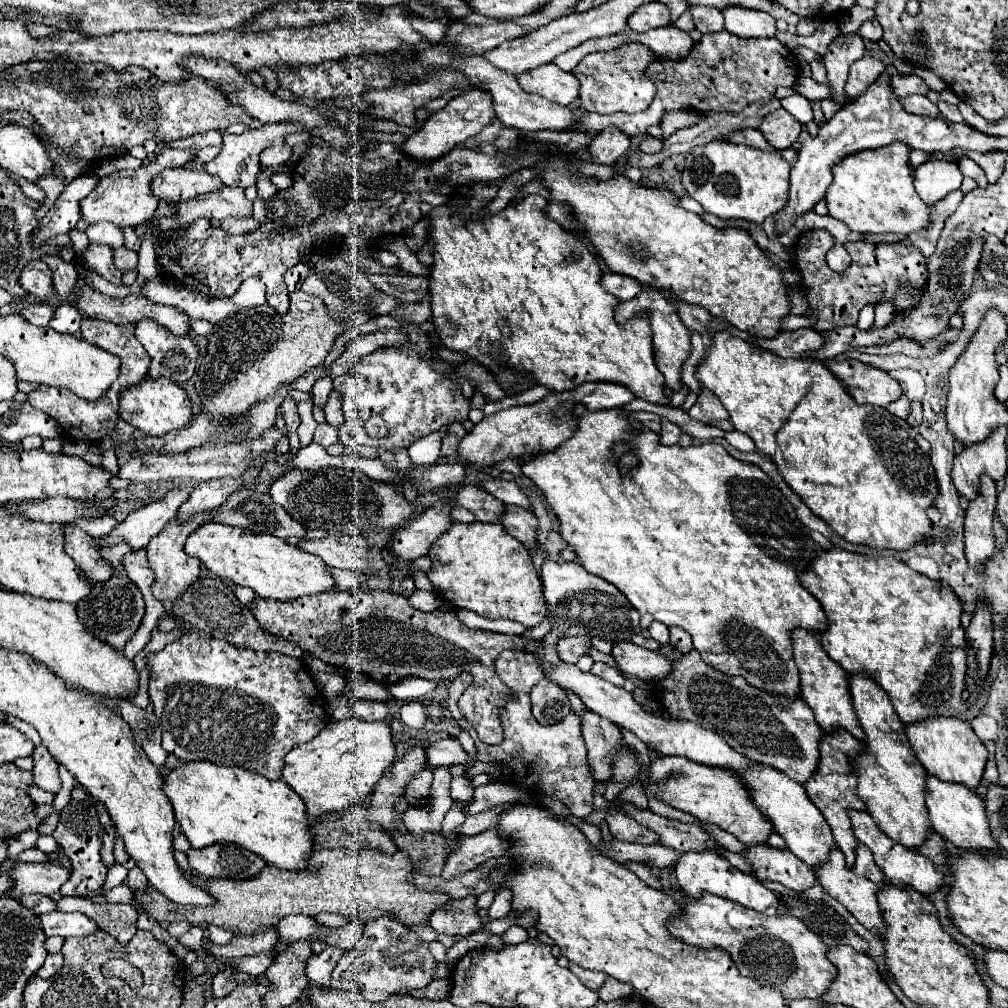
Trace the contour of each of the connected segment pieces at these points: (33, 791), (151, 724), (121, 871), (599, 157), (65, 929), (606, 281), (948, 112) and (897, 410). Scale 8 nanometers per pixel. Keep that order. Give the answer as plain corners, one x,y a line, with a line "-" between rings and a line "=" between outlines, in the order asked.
29,786
27,792
29,792
29,798
31,798
35,804
51,804
53,798
55,798
55,794
43,792
43,790
39,790
37,786
=
127,698
117,700
117,708
125,722
131,726
135,740
141,744
145,754
157,764
163,766
167,752
161,748
161,728
157,724
157,718
151,708
135,708
=
115,862
115,864
109,868
105,882
101,888
103,888
104,892
110,890
111,888
121,884
121,882
125,880
125,876
127,876
127,868
=
607,128
607,132
595,136
589,152
593,156
593,162
597,164
615,164
621,156
629,152
629,148
631,138
625,132
619,132
617,128
=
49,912
41,914
41,928
47,936
89,936
91,932
97,932
99,926
95,920
81,912
=
609,272
603,276
601,286
607,292
611,292
613,296
617,296
619,300
631,300
633,298
633,278
631,276
=
937,102
937,106
939,106
941,116
945,116
947,120
951,120
951,122
965,122
963,116
961,116
961,112
957,110
957,106
947,104
947,102
=
901,396
899,400
891,402
891,404
887,406
887,410
889,410
893,416
907,418
907,416
909,416
909,412
911,412
911,402
909,402
909,398
907,398
907,396

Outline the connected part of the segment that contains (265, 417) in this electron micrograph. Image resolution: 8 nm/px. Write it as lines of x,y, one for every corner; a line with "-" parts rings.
297,382
291,384
291,386
283,386
275,398
269,398
269,400
265,400
265,402
261,402
261,404
257,404
257,406
253,408
253,412
251,412
251,424
253,424
253,428
245,434
245,440
259,438
269,426
273,426
277,408
279,408
281,402
285,400
287,392
293,390
293,388
297,390

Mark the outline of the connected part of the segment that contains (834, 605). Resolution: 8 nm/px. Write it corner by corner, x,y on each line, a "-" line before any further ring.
831,546
829,550
821,550
819,556
807,566
805,572
799,572
799,582
821,602
821,606
825,608
825,616
827,616
827,628
823,632
819,632
819,640
821,646
825,648
825,652
839,664
845,668
847,674
857,674
863,672
867,676
871,676
887,694
889,700
895,708
895,712
899,714
899,718
905,724
913,724
919,720
925,720
927,716
957,716
961,710
965,710
967,706
961,700
961,694
965,690
965,672
967,672
967,642
965,642
965,632
961,628
961,612
963,612
963,604
959,600
959,596
953,590
945,590
941,582
931,580
915,570
911,570
905,562
897,562
891,556
883,556
883,558
869,558
857,552
847,552
841,546

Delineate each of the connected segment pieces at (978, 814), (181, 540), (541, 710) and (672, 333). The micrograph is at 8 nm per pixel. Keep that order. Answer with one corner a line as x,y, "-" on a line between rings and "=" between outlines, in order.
927,774
925,782
927,782
925,804
929,810
929,820
931,820
933,830
939,836
943,836
945,840
953,842
957,848
963,848
963,850
971,848
971,850
979,850
979,852
987,852
987,850
999,852
999,846
991,840
983,800
971,788
967,788
963,784
955,784
955,782
943,782
929,774
=
201,512
197,516
193,516
191,520
187,520
185,524
173,524
173,520
163,528
163,532
159,532
149,544
147,544
147,560
149,560
149,568
153,570
155,574
155,582
151,586
153,590
153,596
159,600
159,602
169,602
173,604
179,596
183,596
183,592
197,582
199,578
199,566
201,562
189,554
185,554
183,546
185,546
185,540
187,536
201,524
209,522
209,514
211,512
=
547,678
539,680
531,690
533,716
539,724
555,724
571,712
571,704
563,688
551,684
=
645,286
645,290
639,294
639,296
633,298
631,301
623,302
619,304
619,310
615,311
615,319
619,324
625,324
625,322
640,312
647,312
650,320
650,328
653,330
653,352
655,352
655,364
657,368
661,370
661,374
665,376
665,386
671,388
673,392
681,390
681,368
683,368
683,362
687,360
687,356
691,354
691,332
689,328
681,322
679,314
675,312
673,304
663,298
661,290
655,290
655,288
649,288

